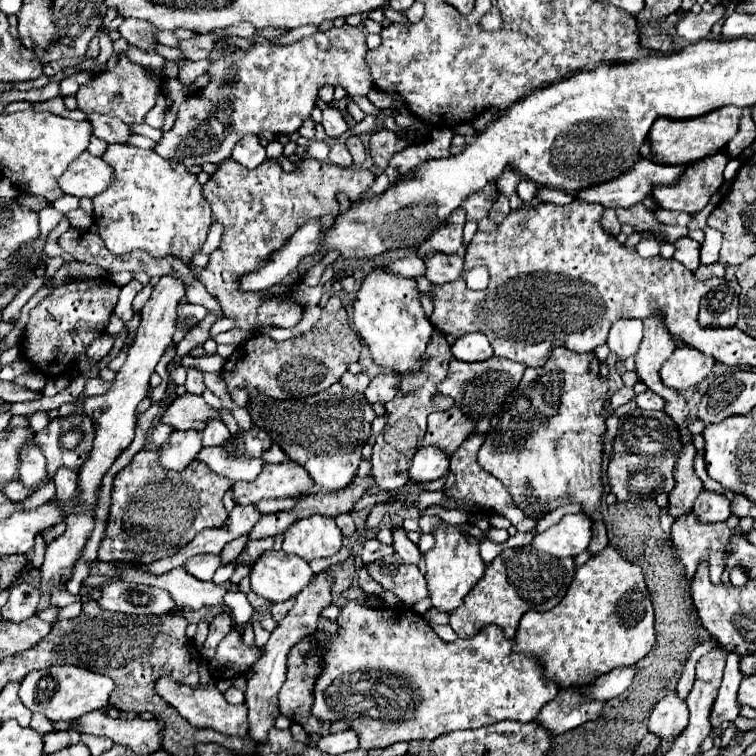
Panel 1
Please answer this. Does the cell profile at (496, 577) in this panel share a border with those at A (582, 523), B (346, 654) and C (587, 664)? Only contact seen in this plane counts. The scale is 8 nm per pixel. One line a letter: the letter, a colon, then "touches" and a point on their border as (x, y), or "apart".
A: touches (550, 553)
B: touches (488, 625)
C: touches (563, 596)

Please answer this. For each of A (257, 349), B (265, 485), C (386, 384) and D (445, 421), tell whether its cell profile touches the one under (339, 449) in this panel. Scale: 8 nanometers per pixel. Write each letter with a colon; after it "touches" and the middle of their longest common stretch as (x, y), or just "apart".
A: touches (294, 397)
B: touches (306, 470)
C: touches (366, 399)
D: apart

